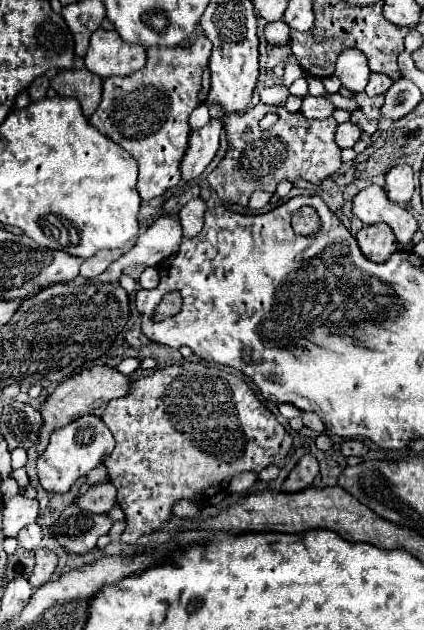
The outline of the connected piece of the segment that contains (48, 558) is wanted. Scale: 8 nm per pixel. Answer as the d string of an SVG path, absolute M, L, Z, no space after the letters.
M48 549L36 551L36 565L34 565L32 575L30 575L32 587L40 587L46 581L50 581L50 577L54 575L56 563L58 563L58 557L52 551L48 551Z

